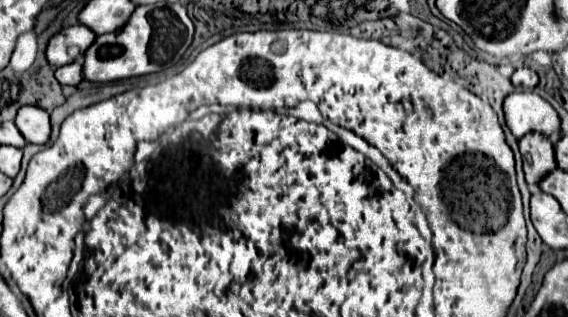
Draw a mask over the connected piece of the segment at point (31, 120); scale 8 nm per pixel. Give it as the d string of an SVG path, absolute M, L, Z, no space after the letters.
M26 105L24 109L18 111L16 115L16 127L22 133L22 137L28 143L38 143L44 145L50 137L50 117L44 109Z

